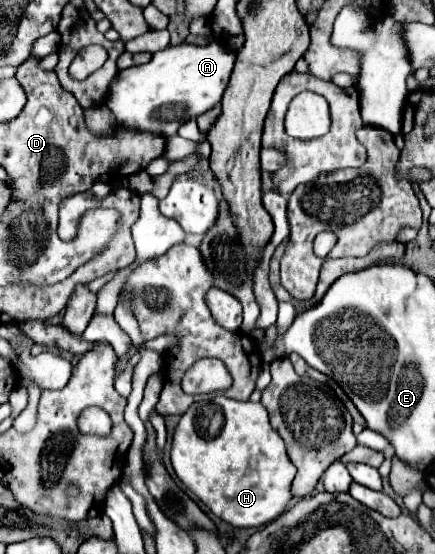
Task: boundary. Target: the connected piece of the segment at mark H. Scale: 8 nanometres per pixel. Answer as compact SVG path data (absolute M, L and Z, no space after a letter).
M214 396L210 400L194 402L182 414L180 422L174 428L170 458L180 482L190 492L194 492L218 518L236 528L260 528L272 522L286 510L286 504L292 498L290 484L296 468L286 456L282 438L276 434L276 430L272 430L266 408L258 402L238 402L226 396Z

